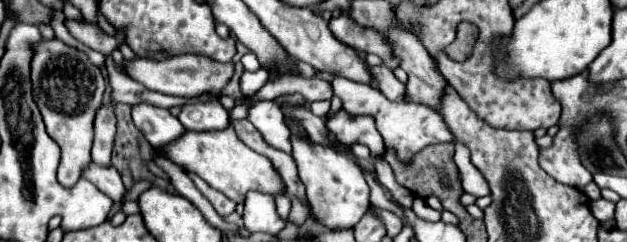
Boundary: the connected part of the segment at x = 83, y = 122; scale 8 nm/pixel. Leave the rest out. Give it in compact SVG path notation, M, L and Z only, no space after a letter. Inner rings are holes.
M59 38L39 40L33 44L31 58L31 84L33 98L43 116L47 134L61 148L61 164L57 170L57 180L71 188L91 164L91 144L93 144L93 120L103 104L105 78L101 68L89 62L83 50L67 46Z

